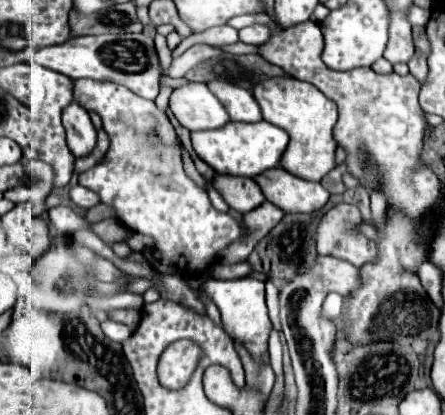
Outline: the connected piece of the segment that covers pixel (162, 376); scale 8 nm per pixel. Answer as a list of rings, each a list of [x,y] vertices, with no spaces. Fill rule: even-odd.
[[[188,339],[172,343],[158,363],[158,379],[168,389],[180,389],[192,375],[196,363],[198,363],[198,351],[196,343],[190,343]]]

